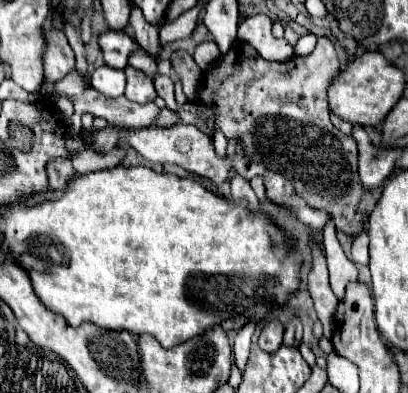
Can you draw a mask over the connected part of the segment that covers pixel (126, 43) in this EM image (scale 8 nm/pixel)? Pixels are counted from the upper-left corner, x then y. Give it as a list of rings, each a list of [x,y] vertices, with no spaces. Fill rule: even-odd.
[[[107,30],[99,36],[99,46],[105,64],[111,68],[125,68],[129,54],[141,50],[139,44],[135,44],[135,40],[129,38],[125,32],[113,32],[113,30]]]

